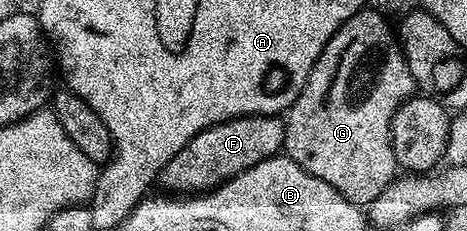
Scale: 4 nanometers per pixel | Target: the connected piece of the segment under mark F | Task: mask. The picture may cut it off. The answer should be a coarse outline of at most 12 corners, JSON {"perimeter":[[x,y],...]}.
{"perimeter":[[239,116],[190,138],[168,194],[211,192],[277,155],[284,121]]}

